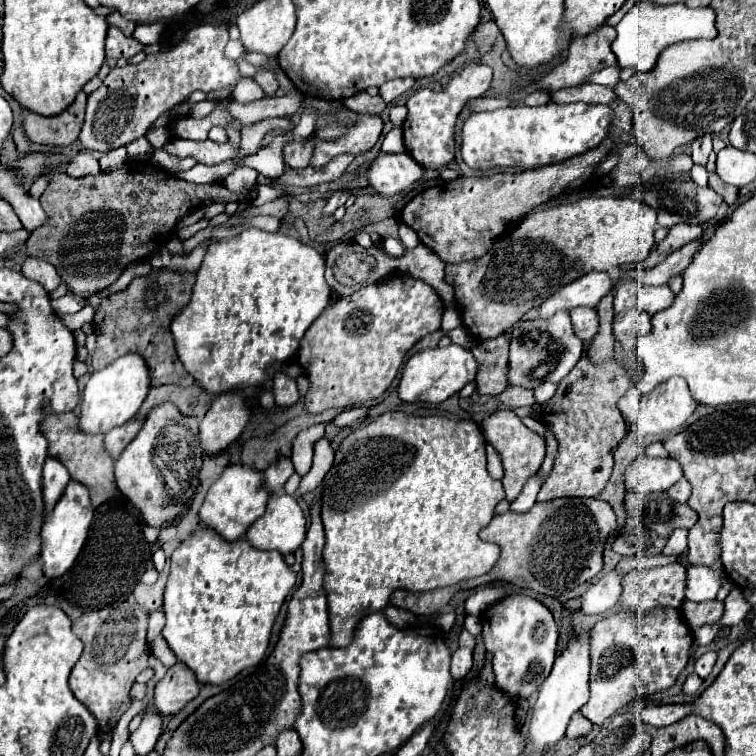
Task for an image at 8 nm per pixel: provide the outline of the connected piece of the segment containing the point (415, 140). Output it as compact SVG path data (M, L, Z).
M469 64L459 74L455 74L449 86L441 92L433 90L417 90L407 100L409 116L403 124L403 140L407 152L427 170L445 168L449 162L455 160L455 124L457 116L463 110L465 102L471 98L479 98L491 86L493 70L487 64Z

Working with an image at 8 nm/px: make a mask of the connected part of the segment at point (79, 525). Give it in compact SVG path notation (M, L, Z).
M71 480L63 492L63 496L57 500L55 508L47 514L45 526L43 526L43 552L41 552L41 560L43 560L43 574L47 578L57 578L63 576L73 562L77 560L87 534L89 534L89 526L93 520L93 506L89 500L89 488L77 480Z

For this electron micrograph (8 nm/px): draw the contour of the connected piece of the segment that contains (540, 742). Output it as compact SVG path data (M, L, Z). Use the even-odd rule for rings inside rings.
M591 630L575 634L575 638L555 660L549 678L541 684L539 698L531 714L531 726L529 726L531 744L535 752L547 750L549 746L557 744L565 736L565 728L571 716L579 712L581 706L589 700L589 640L591 640Z

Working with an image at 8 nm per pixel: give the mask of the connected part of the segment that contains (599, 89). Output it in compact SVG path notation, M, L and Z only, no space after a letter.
M583 84L573 88L563 88L551 96L553 102L567 104L567 102L595 102L595 104L611 104L615 100L613 86L599 86L599 84Z

